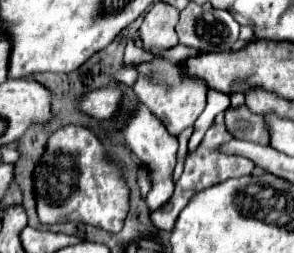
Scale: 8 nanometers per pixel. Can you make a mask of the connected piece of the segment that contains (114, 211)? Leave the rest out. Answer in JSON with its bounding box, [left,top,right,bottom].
[36,125,130,233]

